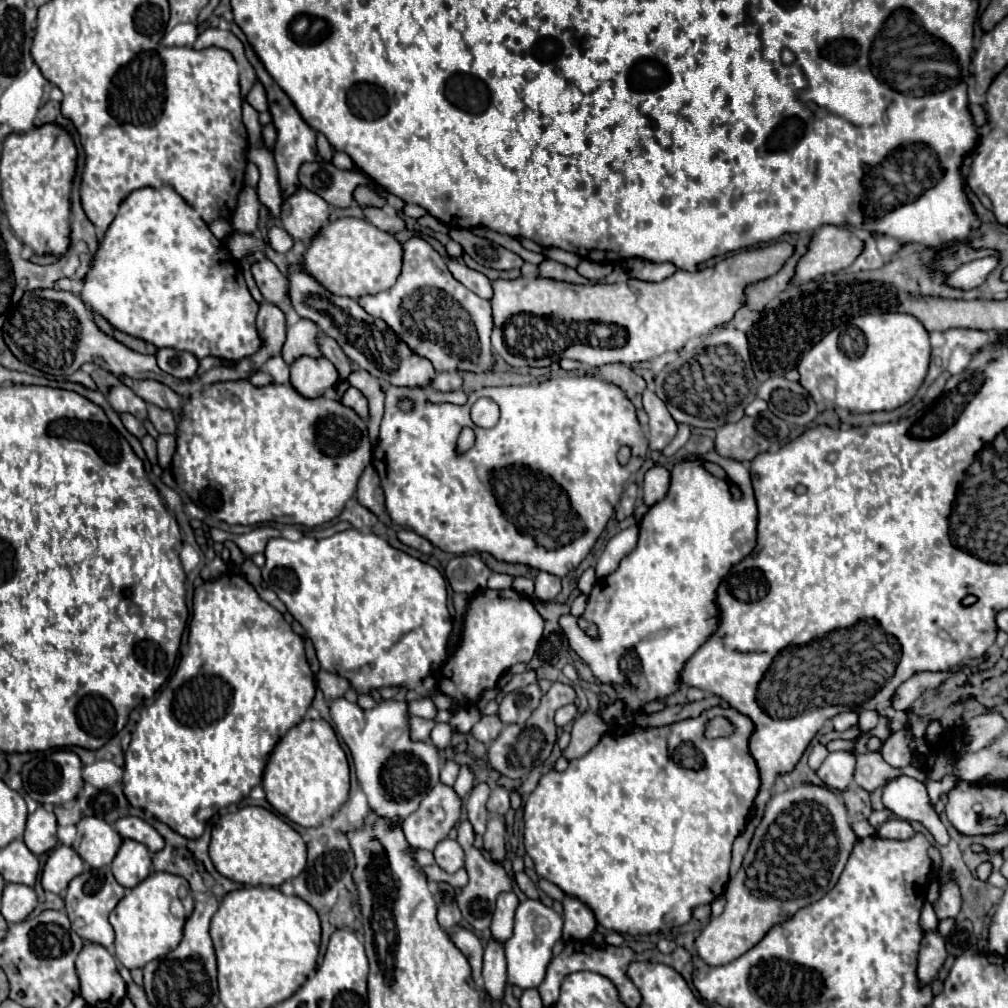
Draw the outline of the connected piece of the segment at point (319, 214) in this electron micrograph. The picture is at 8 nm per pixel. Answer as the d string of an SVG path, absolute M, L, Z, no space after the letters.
M299 186L297 192L283 200L281 222L293 238L303 240L307 244L313 234L319 232L323 220L329 218L329 210L331 206L323 198L319 198L319 194Z

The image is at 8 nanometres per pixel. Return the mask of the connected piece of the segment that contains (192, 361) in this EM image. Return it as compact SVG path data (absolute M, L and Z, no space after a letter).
M161 348L159 358L175 358L175 376L177 378L193 378L197 372L197 358L191 352L175 350L175 348Z

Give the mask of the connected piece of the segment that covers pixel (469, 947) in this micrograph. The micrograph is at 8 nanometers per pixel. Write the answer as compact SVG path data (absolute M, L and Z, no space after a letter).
M453 930L451 938L455 942L455 946L465 954L465 958L469 960L471 968L473 968L473 980L475 984L481 988L483 986L483 978L481 978L481 962L483 962L483 946L479 942L479 938L469 932L469 930Z

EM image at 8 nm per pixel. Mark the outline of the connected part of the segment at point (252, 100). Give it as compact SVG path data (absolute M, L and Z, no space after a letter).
M257 80L257 84L251 88L251 92L249 92L247 100L249 100L249 104L251 104L255 110L259 110L259 112L265 112L268 110L268 101L267 96L265 96L265 88L263 88L263 84L261 84L259 80Z

